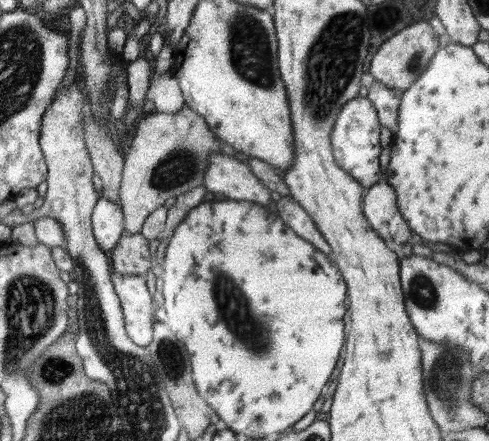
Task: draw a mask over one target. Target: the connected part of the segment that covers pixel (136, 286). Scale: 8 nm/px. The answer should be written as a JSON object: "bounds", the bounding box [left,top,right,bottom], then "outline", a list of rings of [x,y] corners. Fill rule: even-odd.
{"bounds":[111,274,153,348],"outline":[[[111,274],[114,289],[119,295],[125,330],[129,338],[137,346],[146,348],[153,340],[153,310],[152,293],[147,289],[145,277]]]}

